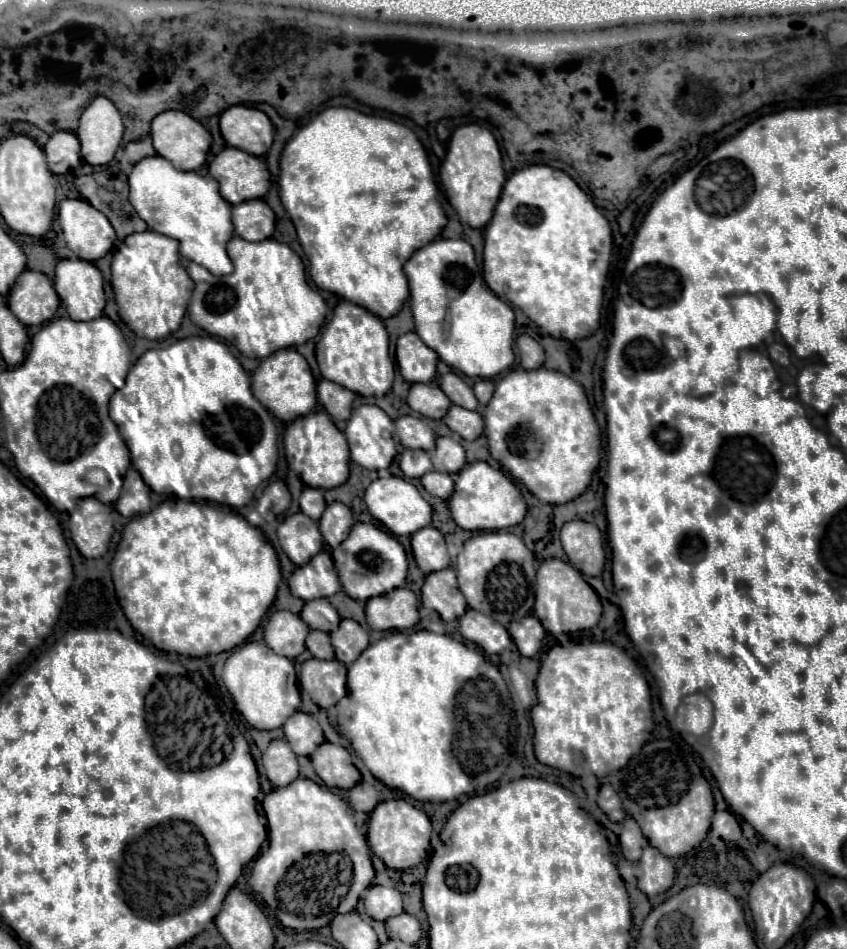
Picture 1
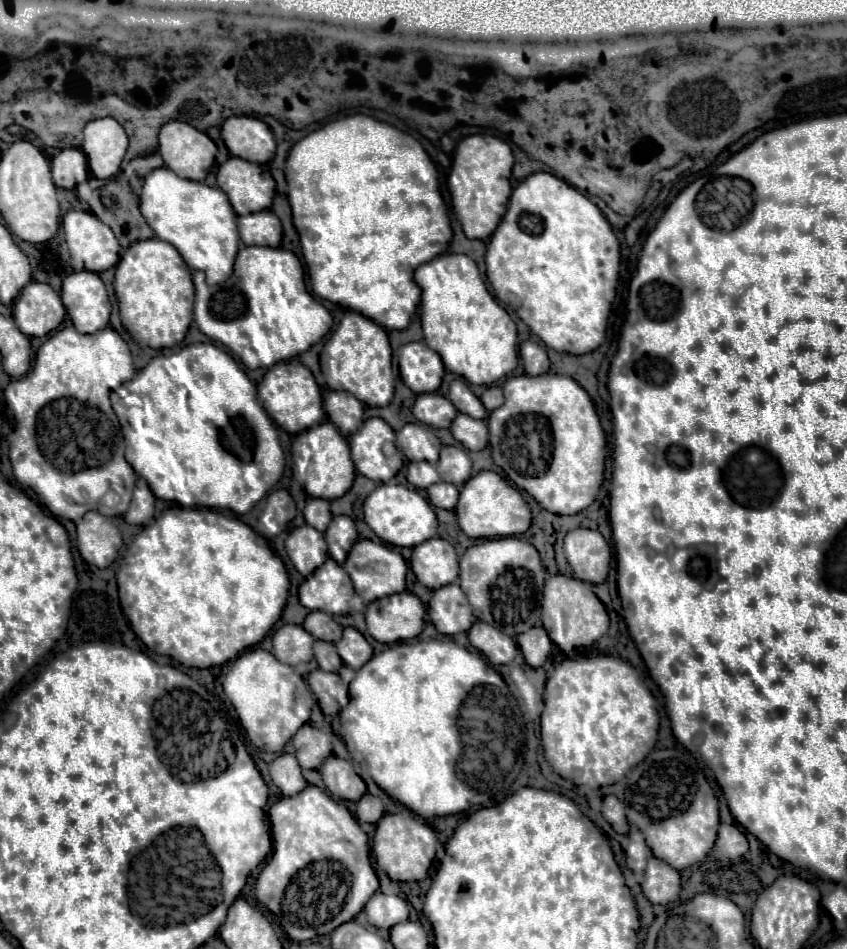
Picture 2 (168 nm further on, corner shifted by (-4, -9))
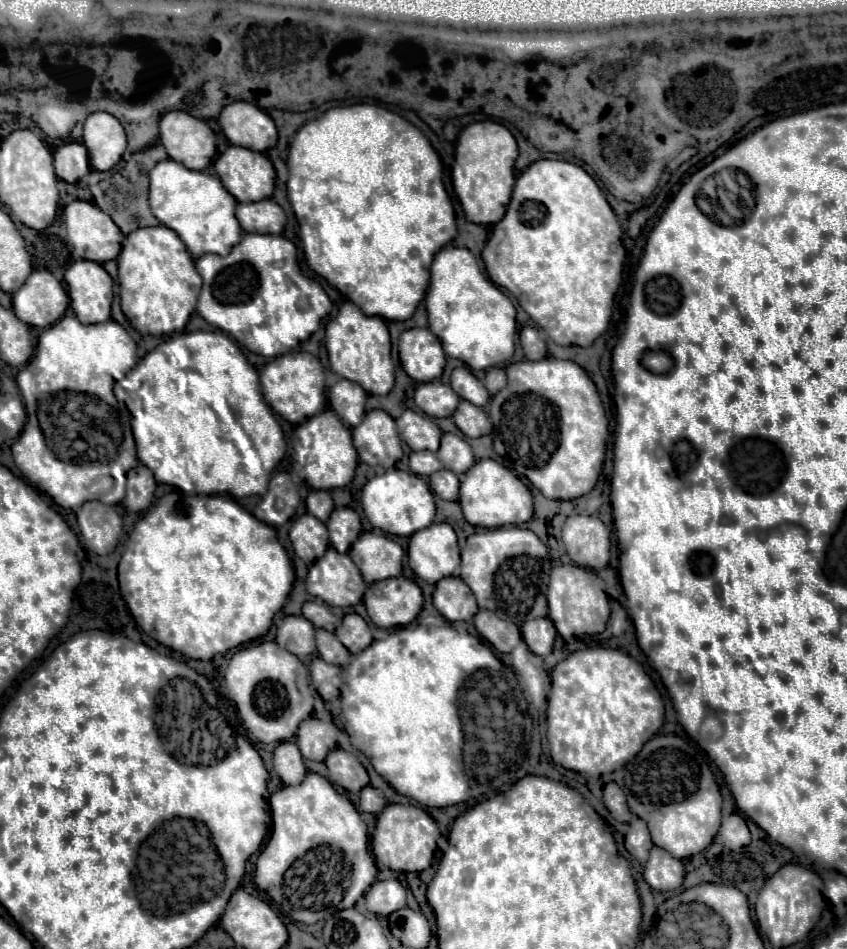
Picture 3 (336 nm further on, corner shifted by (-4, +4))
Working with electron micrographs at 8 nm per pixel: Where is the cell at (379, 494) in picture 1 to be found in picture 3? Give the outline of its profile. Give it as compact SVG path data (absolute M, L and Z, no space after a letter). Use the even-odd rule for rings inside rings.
M389 469L383 475L373 477L361 491L361 503L365 517L373 527L399 537L409 537L417 529L425 529L435 517L435 499L429 485L421 477L401 469Z

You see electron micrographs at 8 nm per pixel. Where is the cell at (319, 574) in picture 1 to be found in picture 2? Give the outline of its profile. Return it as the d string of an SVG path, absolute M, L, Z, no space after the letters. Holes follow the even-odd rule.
M327 558L315 574L311 574L299 588L299 602L309 610L321 610L327 614L349 614L349 600L355 596L349 574L343 566Z

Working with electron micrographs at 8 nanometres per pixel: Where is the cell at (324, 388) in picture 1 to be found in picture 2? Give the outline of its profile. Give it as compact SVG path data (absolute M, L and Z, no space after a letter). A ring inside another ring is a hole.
M329 392L323 406L343 436L355 434L363 422L363 404L349 392Z

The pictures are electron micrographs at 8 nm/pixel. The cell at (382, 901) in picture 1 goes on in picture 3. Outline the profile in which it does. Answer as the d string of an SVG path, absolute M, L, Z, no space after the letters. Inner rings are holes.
M397 879L375 881L365 895L367 909L375 915L391 915L393 911L403 909L405 903L405 887Z

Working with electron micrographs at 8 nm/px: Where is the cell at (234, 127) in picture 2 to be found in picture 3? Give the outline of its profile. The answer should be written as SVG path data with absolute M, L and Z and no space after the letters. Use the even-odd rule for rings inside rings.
M247 101L229 103L219 115L219 125L233 145L263 153L277 143L273 119Z

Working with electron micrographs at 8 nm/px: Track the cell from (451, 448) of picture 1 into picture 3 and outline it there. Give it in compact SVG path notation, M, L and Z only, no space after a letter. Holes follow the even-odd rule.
M445 433L441 437L441 447L437 451L437 459L441 465L453 473L465 473L473 463L473 451L467 441L453 433Z

